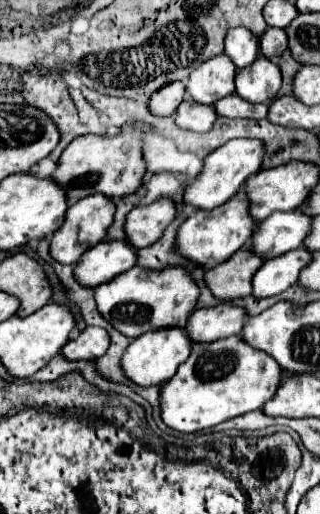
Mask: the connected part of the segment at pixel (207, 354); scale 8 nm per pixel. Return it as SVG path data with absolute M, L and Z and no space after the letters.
M237 335L219 339L217 343L195 343L189 359L179 367L175 377L171 377L161 387L161 419L167 427L179 433L197 433L201 429L215 427L237 415L261 409L263 403L273 399L279 383L281 383L281 367L265 353L255 351L249 345L241 343Z

